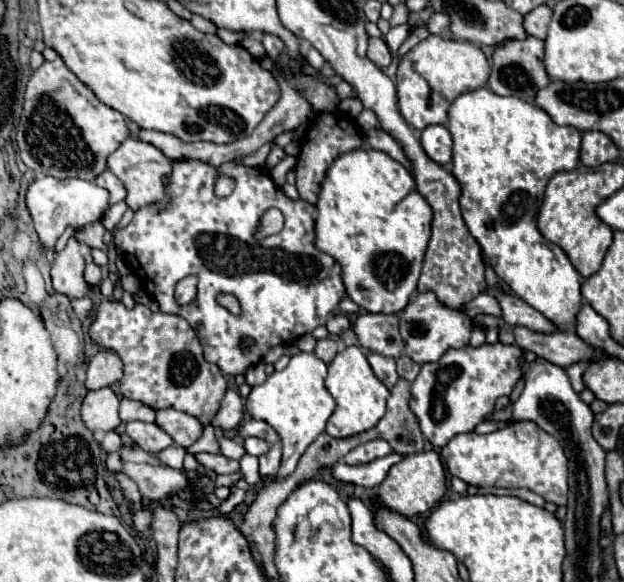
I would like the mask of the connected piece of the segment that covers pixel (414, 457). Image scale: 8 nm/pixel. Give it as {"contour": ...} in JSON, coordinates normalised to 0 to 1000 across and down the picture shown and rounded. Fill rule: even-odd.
{"contour":[[[670,777],[651,784],[644,794],[631,797],[619,818],[619,825],[603,838],[612,866],[638,883],[660,890],[667,883],[679,883],[696,873],[715,849],[715,811],[708,801],[708,787],[702,777]]]}

